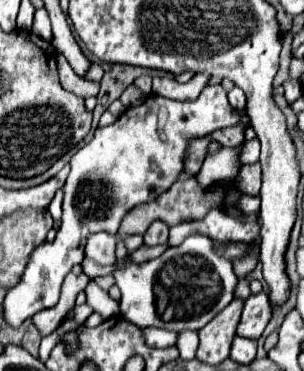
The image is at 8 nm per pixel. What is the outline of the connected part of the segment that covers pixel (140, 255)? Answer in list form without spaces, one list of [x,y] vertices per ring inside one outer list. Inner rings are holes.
[[[141,246],[141,248],[133,250],[133,252],[129,254],[129,258],[131,258],[131,262],[145,262],[145,260],[157,258],[157,256],[159,256],[161,252],[165,252],[165,250],[167,250],[167,246],[151,246],[151,248]]]

